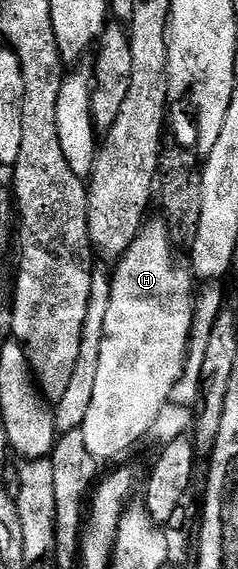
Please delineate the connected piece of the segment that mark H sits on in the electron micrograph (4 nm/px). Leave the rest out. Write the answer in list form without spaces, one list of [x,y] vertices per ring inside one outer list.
[[[148,218],[144,222],[143,230],[133,241],[123,258],[118,260],[116,271],[113,271],[111,281],[111,296],[109,297],[109,313],[105,316],[105,333],[101,337],[101,361],[97,361],[97,373],[93,381],[93,401],[89,401],[89,413],[85,413],[82,431],[85,435],[85,447],[92,454],[92,457],[98,461],[104,459],[115,459],[118,455],[123,455],[138,439],[146,440],[151,434],[151,426],[157,420],[157,415],[161,409],[170,403],[170,393],[173,392],[177,381],[180,381],[183,370],[186,369],[187,351],[190,345],[191,330],[193,329],[195,303],[197,296],[196,280],[192,272],[186,266],[179,267],[175,260],[177,248],[171,241],[171,235],[167,232],[167,224],[162,218]]]

